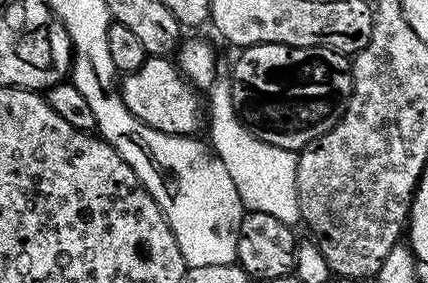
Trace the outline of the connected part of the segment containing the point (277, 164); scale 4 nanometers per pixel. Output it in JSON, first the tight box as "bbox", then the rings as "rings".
{"bbox":[208,79,300,225],"rings":[[[215,79],[208,89],[208,95],[209,147],[228,169],[232,186],[236,186],[236,194],[240,194],[243,209],[272,214],[272,218],[280,218],[280,222],[297,225],[300,220],[300,206],[296,194],[297,155],[280,146],[272,146],[247,130],[232,102],[229,79]]]}

